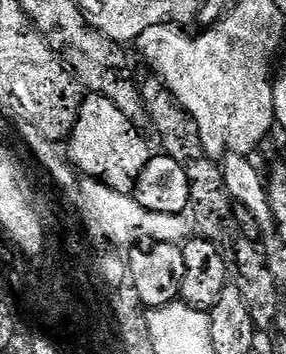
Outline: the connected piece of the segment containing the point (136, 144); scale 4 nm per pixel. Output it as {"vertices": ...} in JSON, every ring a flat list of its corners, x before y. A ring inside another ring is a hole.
{"vertices":[[86,96,85,102,81,105,81,112,76,116,67,137,70,162,86,178,94,177,94,182,107,188,132,194,145,168,155,156,155,150,149,146,145,133,146,130,137,126,111,99]]}

